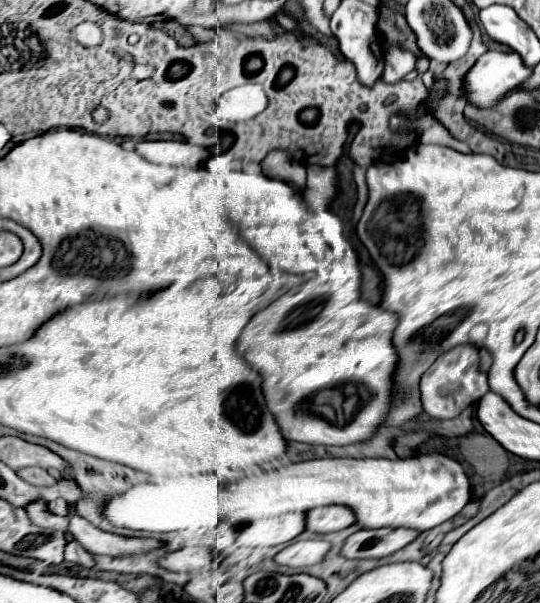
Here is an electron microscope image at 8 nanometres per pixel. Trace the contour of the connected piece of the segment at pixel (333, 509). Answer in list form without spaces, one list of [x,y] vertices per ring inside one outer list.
[[[327,505],[327,507],[315,507],[305,513],[305,527],[311,533],[331,533],[345,529],[355,523],[355,517],[351,509],[341,505]]]

